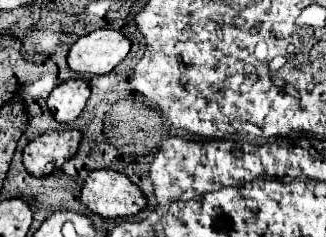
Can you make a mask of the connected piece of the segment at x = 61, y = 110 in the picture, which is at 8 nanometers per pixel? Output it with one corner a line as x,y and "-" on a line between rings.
65,80
47,98
49,110
57,122
73,122
87,104
91,88
85,80

